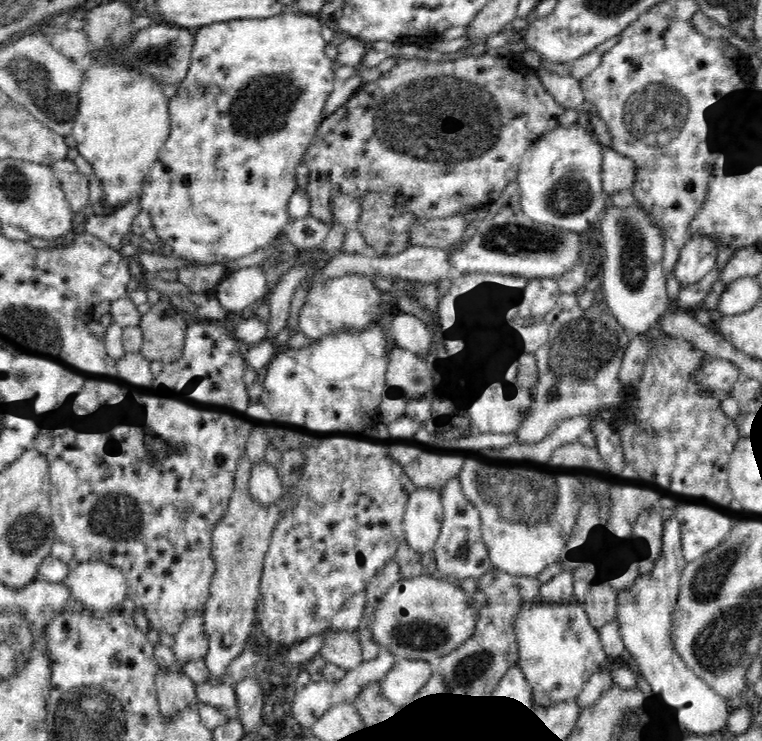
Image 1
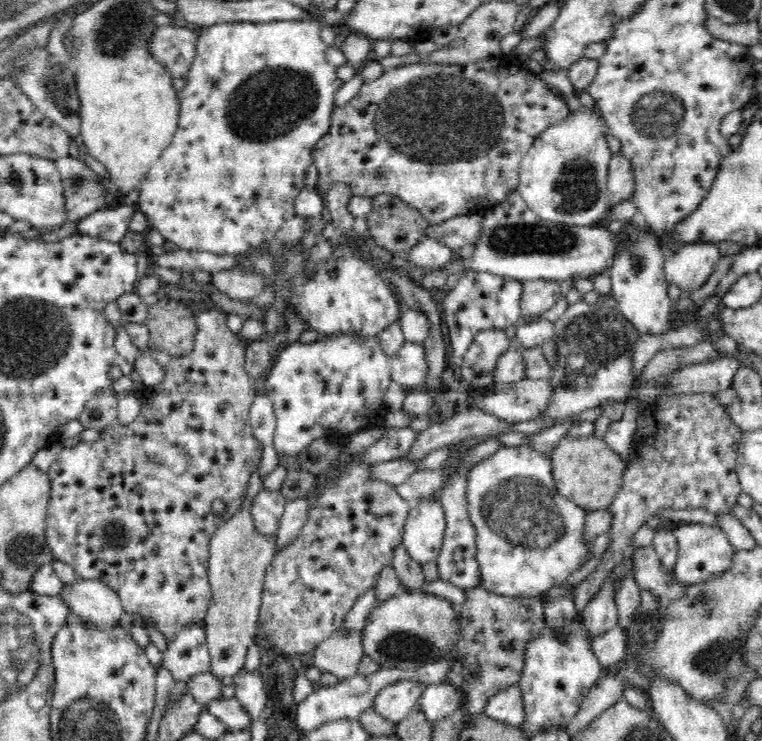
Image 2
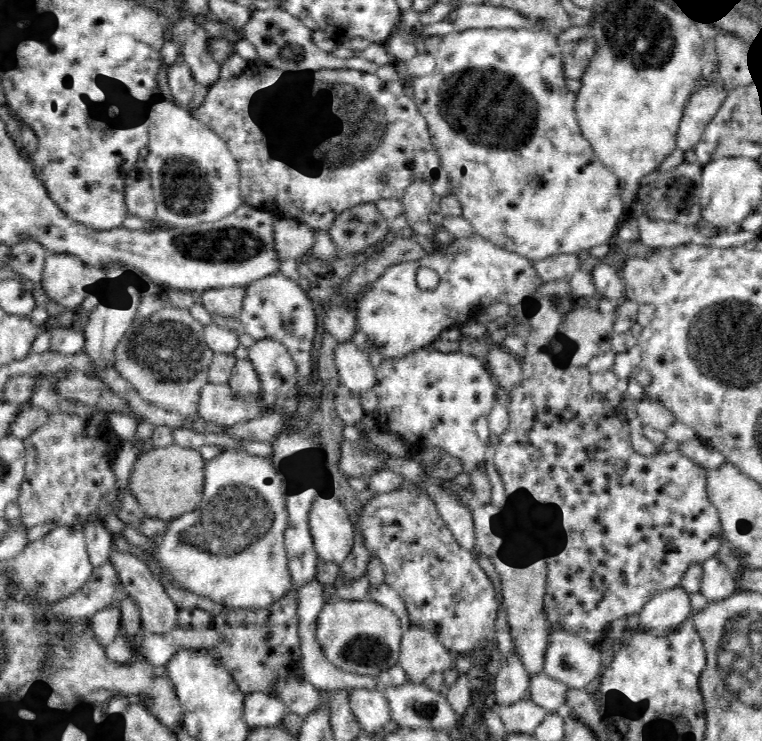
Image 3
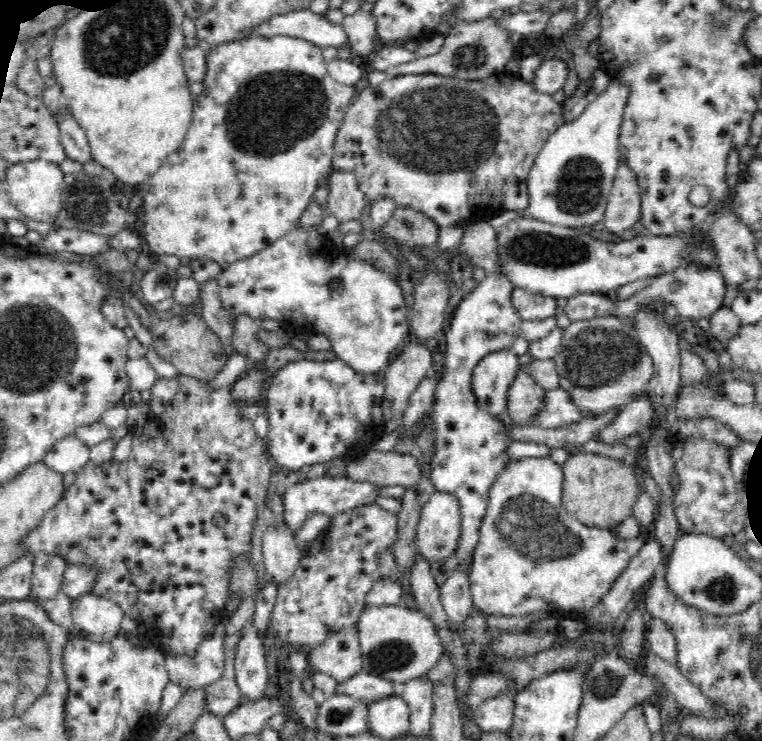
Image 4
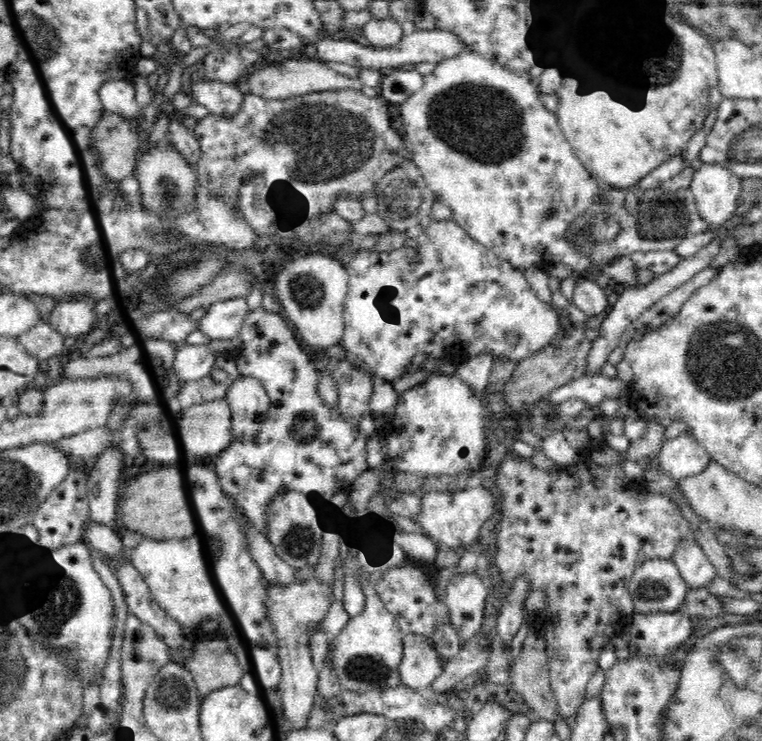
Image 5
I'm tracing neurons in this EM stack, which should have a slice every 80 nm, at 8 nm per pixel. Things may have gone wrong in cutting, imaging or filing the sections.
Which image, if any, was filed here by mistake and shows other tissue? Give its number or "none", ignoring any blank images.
none

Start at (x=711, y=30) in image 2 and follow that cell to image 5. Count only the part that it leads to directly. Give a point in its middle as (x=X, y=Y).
(x=0, y=41)

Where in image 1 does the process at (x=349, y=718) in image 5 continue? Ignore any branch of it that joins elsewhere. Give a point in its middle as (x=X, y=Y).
(x=408, y=678)

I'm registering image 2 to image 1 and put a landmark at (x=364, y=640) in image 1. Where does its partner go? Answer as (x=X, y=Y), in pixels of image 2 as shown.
(x=362, y=648)

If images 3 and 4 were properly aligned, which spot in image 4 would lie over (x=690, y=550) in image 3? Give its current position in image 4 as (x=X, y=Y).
(x=71, y=550)

